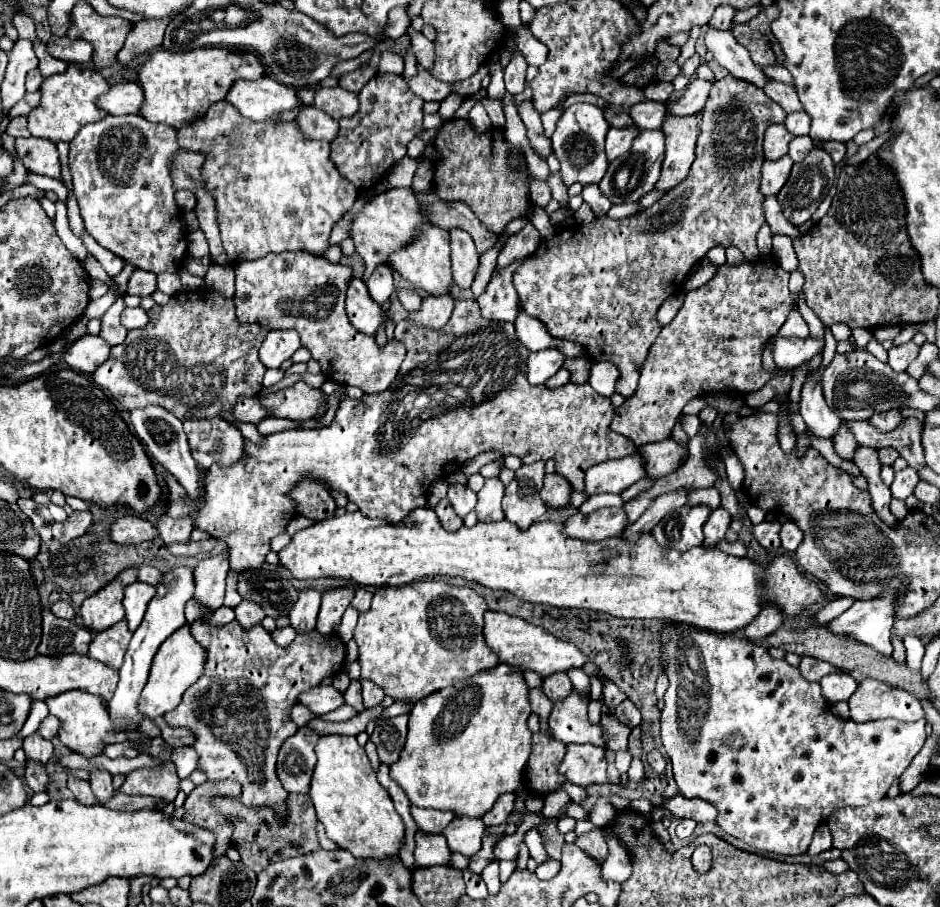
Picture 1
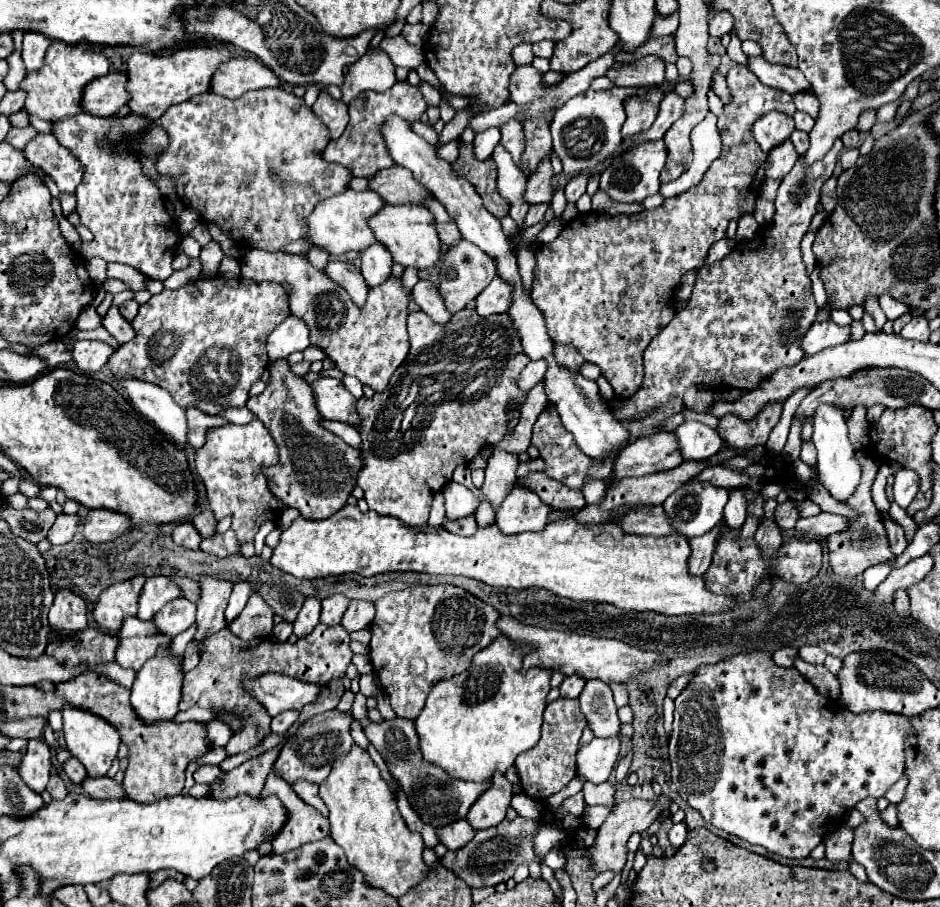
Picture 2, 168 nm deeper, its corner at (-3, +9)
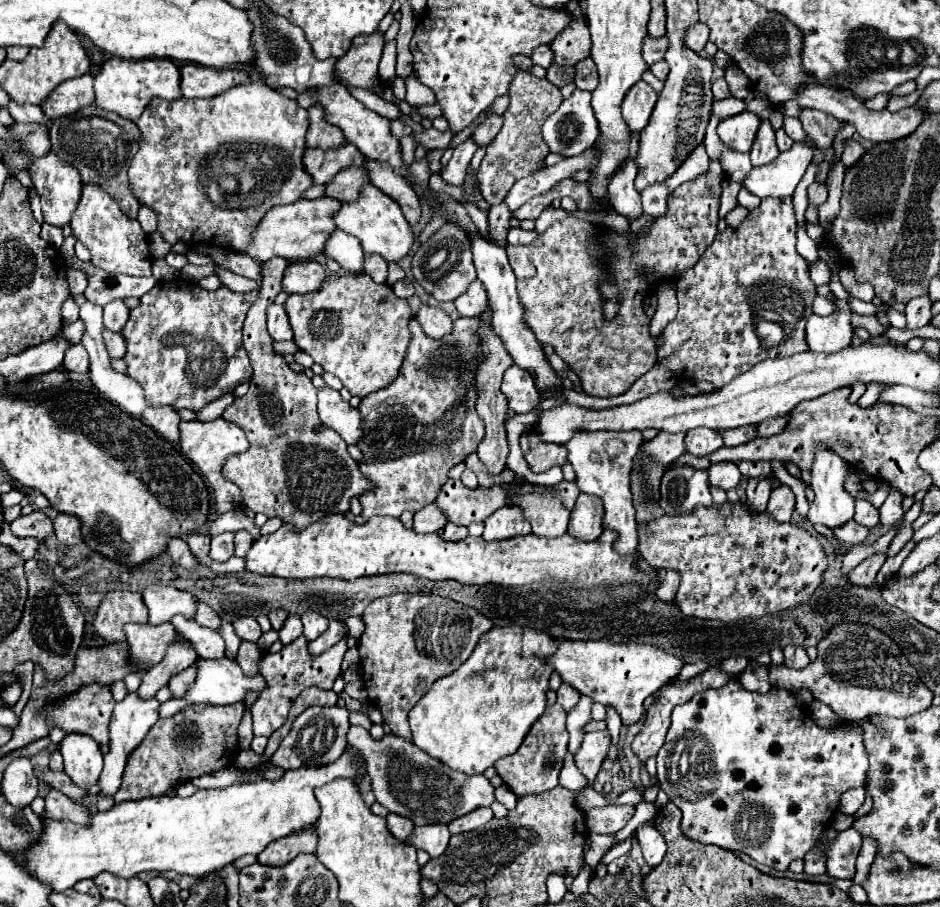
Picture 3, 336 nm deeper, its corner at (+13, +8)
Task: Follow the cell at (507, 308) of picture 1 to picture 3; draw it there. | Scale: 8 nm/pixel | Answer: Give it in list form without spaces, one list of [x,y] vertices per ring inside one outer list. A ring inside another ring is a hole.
[[[480,280],[472,282],[470,288],[458,296],[454,300],[460,316],[468,316],[468,318],[480,318],[484,314],[484,310],[488,308],[488,298],[484,292],[484,286],[480,284]]]

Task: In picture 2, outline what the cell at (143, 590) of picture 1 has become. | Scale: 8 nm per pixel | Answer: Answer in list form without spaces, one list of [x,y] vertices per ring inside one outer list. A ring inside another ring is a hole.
[[[150,577],[146,579],[144,591],[140,595],[138,617],[142,621],[152,621],[154,615],[170,601],[184,597],[182,589],[168,577]]]

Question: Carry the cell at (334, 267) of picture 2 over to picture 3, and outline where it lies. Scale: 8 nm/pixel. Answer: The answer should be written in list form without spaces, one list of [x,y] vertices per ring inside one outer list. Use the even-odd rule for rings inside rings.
[[[294,262],[288,266],[286,276],[282,280],[282,290],[288,294],[308,294],[320,290],[326,280],[326,270],[318,262]]]

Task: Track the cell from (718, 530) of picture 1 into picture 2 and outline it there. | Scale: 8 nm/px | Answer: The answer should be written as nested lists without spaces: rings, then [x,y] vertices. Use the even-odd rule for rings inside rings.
[[[720,527],[712,529],[708,535],[700,535],[696,539],[690,539],[690,557],[688,557],[688,571],[690,575],[698,577],[698,575],[704,575],[710,561],[712,561],[712,553],[714,553],[714,547],[716,547],[716,539],[720,535]]]

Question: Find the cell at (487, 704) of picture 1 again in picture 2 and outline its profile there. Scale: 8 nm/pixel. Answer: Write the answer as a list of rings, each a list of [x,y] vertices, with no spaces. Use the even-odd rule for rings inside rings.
[[[498,635],[490,647],[476,653],[472,659],[472,667],[456,677],[444,679],[432,687],[422,713],[418,715],[416,731],[420,737],[420,749],[426,761],[444,767],[452,777],[460,777],[474,783],[492,781],[494,771],[506,773],[508,767],[514,765],[514,759],[532,749],[540,739],[542,713],[546,709],[546,695],[550,691],[552,671],[548,669],[524,669],[522,667],[524,649],[520,651],[516,643],[512,643],[506,635]]]

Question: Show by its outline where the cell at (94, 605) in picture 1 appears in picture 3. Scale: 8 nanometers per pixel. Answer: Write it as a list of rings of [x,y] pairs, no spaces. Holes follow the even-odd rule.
[[[112,590],[106,592],[102,598],[96,616],[92,620],[94,632],[102,636],[106,642],[124,640],[122,626],[126,622],[138,622],[144,624],[148,616],[148,610],[142,602],[140,592],[124,592],[124,590]]]

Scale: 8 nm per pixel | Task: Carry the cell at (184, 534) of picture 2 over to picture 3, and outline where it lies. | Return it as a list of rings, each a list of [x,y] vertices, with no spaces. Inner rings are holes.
[[[180,538],[168,540],[166,552],[172,556],[172,560],[174,560],[176,564],[180,564],[180,566],[184,566],[184,568],[196,568],[196,564],[198,564],[198,560],[196,560],[196,556],[192,556],[188,544],[186,544],[184,540],[180,540]]]

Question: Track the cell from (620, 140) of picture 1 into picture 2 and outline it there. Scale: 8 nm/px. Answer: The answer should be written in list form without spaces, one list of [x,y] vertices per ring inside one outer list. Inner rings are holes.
[[[648,87],[648,89],[640,91],[636,97],[626,99],[624,101],[626,121],[622,127],[622,137],[630,137],[640,131],[646,131],[658,115],[658,107],[660,107],[662,97],[664,97],[662,87]]]

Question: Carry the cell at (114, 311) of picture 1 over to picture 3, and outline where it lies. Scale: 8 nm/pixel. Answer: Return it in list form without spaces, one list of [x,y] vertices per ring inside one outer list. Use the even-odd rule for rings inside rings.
[[[104,328],[104,344],[106,344],[108,354],[110,354],[112,358],[122,358],[122,356],[126,354],[124,338],[122,338],[120,334],[116,334],[116,332],[108,332],[106,328]]]

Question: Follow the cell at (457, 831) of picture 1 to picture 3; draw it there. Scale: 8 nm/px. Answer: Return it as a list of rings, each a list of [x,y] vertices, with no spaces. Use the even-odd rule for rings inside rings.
[[[428,824],[428,826],[416,826],[412,838],[408,840],[408,844],[426,850],[432,858],[438,858],[450,840],[450,832],[448,826],[444,824]]]

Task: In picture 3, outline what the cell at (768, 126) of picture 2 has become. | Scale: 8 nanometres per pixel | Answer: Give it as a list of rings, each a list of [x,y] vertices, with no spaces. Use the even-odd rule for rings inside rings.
[[[740,112],[736,116],[720,120],[718,136],[728,148],[738,152],[750,152],[758,128],[760,128],[760,116],[752,112]]]

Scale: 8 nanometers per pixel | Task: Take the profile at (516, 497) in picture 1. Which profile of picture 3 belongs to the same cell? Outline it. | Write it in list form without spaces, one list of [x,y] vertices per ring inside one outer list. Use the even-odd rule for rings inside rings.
[[[504,506],[498,508],[492,516],[488,516],[488,520],[484,522],[484,540],[506,540],[518,534],[528,534],[530,532],[530,524],[528,520],[524,520],[524,512],[520,512],[520,508],[516,506]]]

